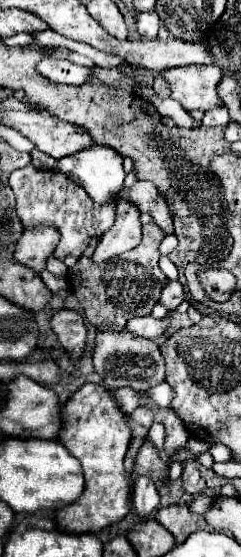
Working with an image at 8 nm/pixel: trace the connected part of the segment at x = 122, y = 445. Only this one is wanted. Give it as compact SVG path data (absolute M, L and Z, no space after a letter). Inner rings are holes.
M83 385L61 409L59 441L81 461L85 489L77 501L57 509L55 523L65 533L95 533L121 521L131 509L131 479L125 479L123 457L129 449L131 433L117 401L103 385Z

